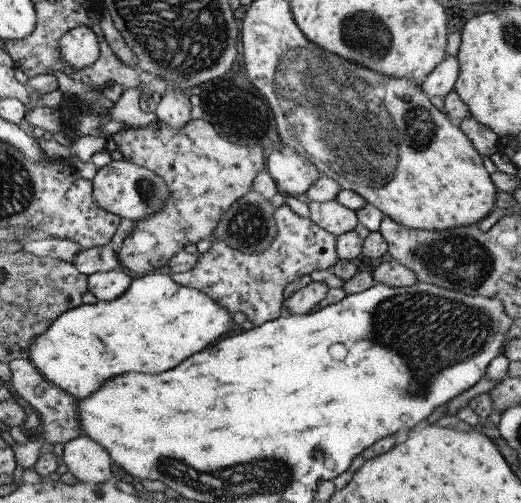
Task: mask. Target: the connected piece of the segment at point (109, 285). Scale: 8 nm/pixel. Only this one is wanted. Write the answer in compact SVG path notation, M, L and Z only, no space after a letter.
M122 268L88 275L88 291L98 300L110 302L120 298L132 285L132 278Z

